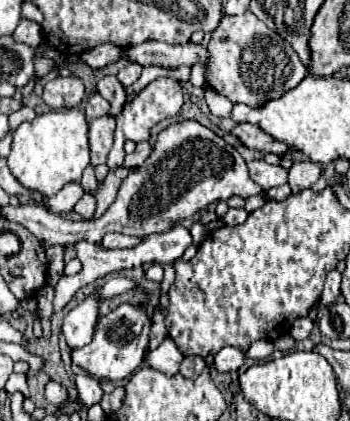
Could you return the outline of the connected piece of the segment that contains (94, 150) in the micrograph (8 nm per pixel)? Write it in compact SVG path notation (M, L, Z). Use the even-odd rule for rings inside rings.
M101 116L89 124L89 144L91 144L91 164L99 166L107 162L107 154L113 146L115 116Z

